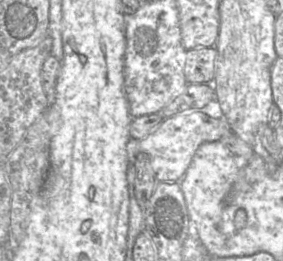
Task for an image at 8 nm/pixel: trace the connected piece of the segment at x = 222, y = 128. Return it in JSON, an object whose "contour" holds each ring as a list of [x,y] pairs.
{"contour":[[[193,111],[188,113],[177,114],[165,118],[161,124],[154,129],[149,135],[139,141],[138,150],[149,155],[151,168],[155,179],[158,182],[180,182],[189,168],[197,149],[205,142],[220,141],[221,137],[231,131],[228,123],[222,117],[212,117],[204,111]]]}

